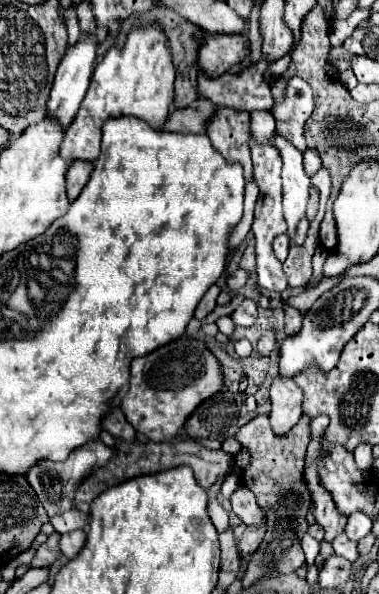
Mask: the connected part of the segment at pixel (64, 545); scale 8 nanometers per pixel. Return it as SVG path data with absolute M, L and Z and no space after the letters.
M71 531L67 535L61 535L59 539L59 549L67 559L75 557L83 545L85 545L85 531Z

